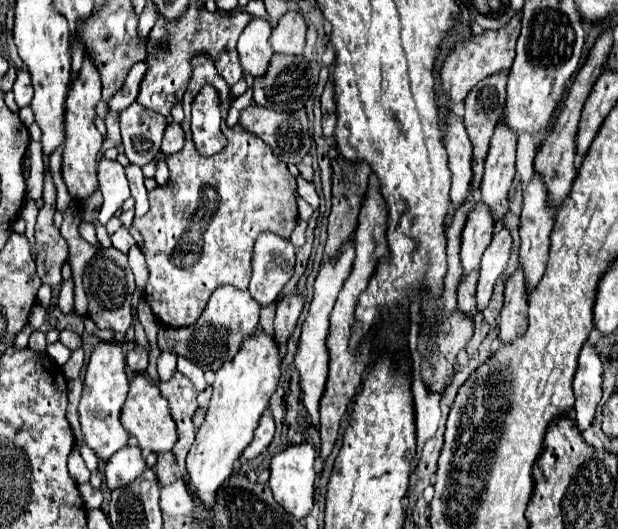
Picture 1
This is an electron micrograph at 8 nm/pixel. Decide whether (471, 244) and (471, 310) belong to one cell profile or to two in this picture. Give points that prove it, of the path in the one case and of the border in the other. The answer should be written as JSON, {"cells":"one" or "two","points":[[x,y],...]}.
{"cells":"two","points":[[462,278],[467,279],[469,275],[473,274],[475,271],[479,271]]}

